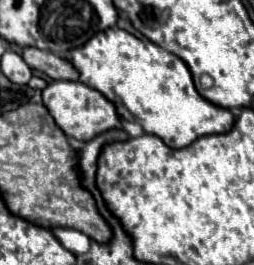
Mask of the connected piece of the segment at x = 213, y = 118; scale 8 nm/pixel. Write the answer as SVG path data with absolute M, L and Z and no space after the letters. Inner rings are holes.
M119 27L95 33L85 45L67 51L63 59L75 67L81 83L97 89L115 105L121 119L139 123L145 133L159 133L167 145L189 145L203 133L219 133L231 125L233 113L197 93L189 69L179 57Z

